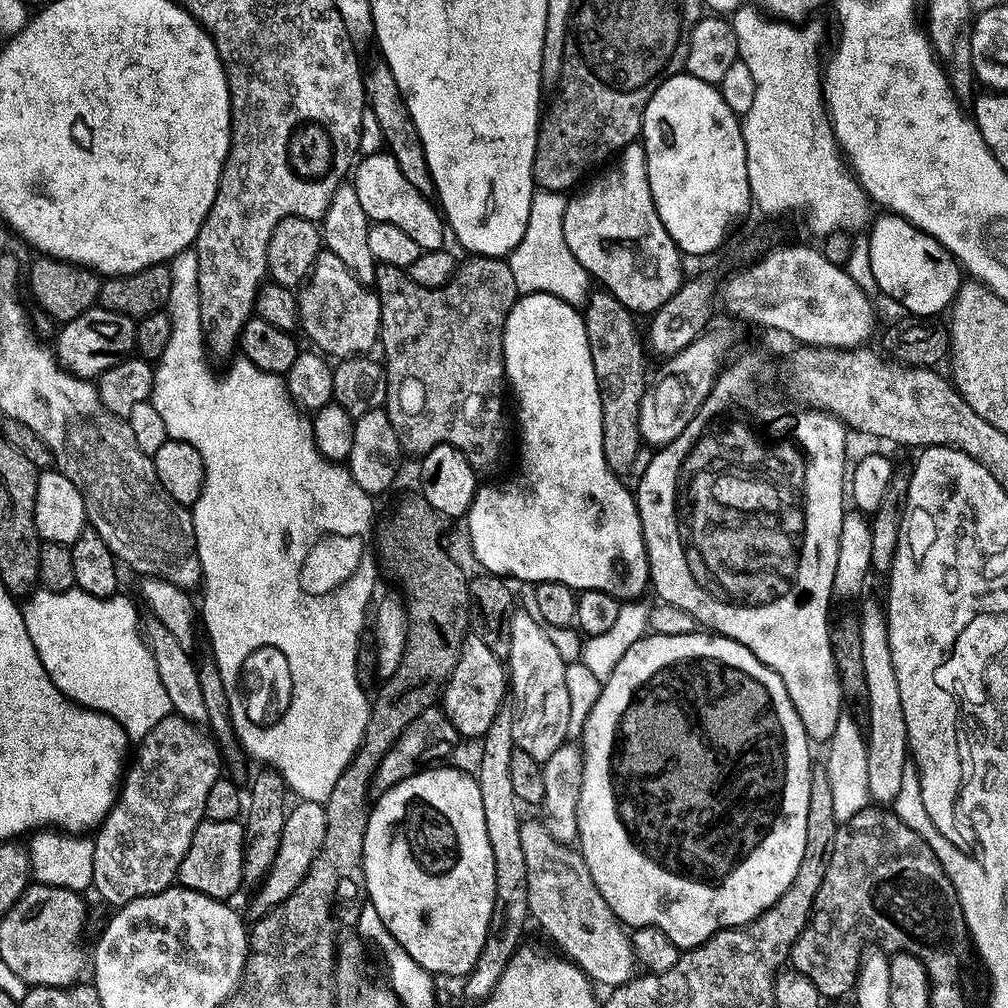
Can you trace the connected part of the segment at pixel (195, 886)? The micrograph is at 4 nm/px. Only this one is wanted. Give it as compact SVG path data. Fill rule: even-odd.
M203 819L194 830L190 848L182 859L179 872L179 883L183 887L206 894L215 900L231 901L232 895L239 888L242 888L244 875L242 874L242 858L244 857L244 825L239 819L227 820L226 822L214 822L213 820Z

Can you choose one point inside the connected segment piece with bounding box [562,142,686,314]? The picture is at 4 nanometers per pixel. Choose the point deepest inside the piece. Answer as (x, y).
(613, 228)

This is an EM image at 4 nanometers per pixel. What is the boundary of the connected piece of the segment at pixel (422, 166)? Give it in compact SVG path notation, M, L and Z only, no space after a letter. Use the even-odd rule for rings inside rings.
M375 58L367 62L363 69L364 93L367 96L366 107L374 110L374 118L378 118L378 127L382 129L384 148L398 162L398 170L406 174L406 182L425 194L433 191L432 175L426 166L424 147L418 138L418 130L410 118L410 110L398 90L398 82L394 82L394 74L383 58Z

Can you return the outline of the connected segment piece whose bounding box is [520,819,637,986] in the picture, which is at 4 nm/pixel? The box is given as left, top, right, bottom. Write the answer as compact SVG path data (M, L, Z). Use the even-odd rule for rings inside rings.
M525 819L520 825L522 853L526 864L526 890L528 891L528 911L531 919L540 923L540 928L557 944L559 951L583 970L585 976L597 985L615 986L626 984L633 979L632 964L637 963L632 941L625 925L606 906L606 898L598 894L598 886L594 886L594 878L590 878L590 870L583 856L575 847L558 842L545 830L539 819Z

